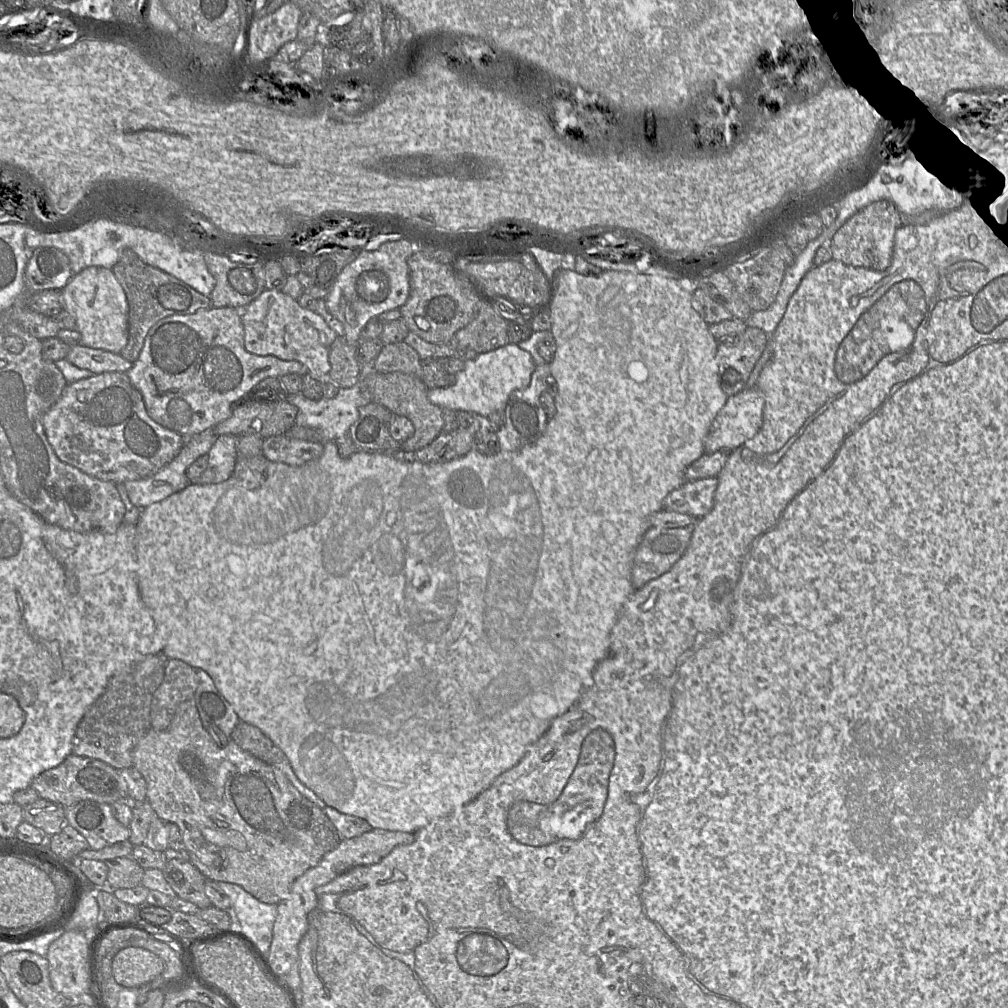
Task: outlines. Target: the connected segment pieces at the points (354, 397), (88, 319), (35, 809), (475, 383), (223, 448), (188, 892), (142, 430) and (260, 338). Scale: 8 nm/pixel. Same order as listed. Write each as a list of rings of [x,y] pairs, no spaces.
[[[359,380],[350,388],[340,388],[334,398],[323,397],[319,400],[311,400],[302,393],[298,393],[287,395],[287,400],[298,408],[295,424],[320,432],[323,444],[326,441],[335,441],[348,433],[359,417],[359,408],[372,401],[370,391],[364,385],[364,380]]]
[[[90,266],[74,274],[61,290],[63,309],[76,320],[80,344],[120,354],[128,342],[129,305],[125,292],[109,268]]]
[[[38,798],[35,802],[22,806],[26,822],[40,829],[47,836],[60,832],[66,824],[66,809],[62,805]]]
[[[508,343],[465,361],[464,368],[455,374],[455,383],[448,387],[428,389],[428,399],[441,408],[474,412],[487,417],[494,412],[504,411],[511,394],[530,384],[536,366],[529,352],[517,344]]]
[[[218,436],[208,452],[208,465],[202,475],[191,483],[216,484],[227,480],[237,461],[237,436]]]
[[[169,860],[162,872],[179,898],[195,904],[199,911],[212,906],[205,894],[206,878],[190,860]]]
[[[104,372],[68,384],[58,401],[43,414],[42,424],[50,445],[61,461],[92,477],[115,484],[153,475],[171,462],[185,444],[185,437],[149,417],[141,393],[124,372]]]
[[[265,289],[241,310],[241,319],[244,327],[244,347],[249,353],[298,361],[314,378],[328,377],[331,369],[329,352],[338,335],[317,312],[303,308],[298,300],[282,291]]]

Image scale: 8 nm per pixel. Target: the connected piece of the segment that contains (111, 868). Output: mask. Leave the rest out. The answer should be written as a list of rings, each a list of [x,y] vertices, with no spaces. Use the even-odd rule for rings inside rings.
[[[120,857],[106,862],[107,888],[131,889],[141,885],[144,869],[132,857]]]

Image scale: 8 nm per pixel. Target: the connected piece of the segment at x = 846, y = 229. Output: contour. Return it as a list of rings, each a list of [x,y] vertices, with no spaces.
[[[875,201],[851,216],[830,239],[832,259],[855,268],[884,271],[891,263],[894,235],[902,224],[903,218],[891,202]]]

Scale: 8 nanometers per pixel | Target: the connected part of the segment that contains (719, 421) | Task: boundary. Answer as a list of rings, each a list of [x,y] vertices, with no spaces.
[[[757,388],[728,397],[704,439],[705,453],[732,452],[752,439],[762,425],[765,399]]]

